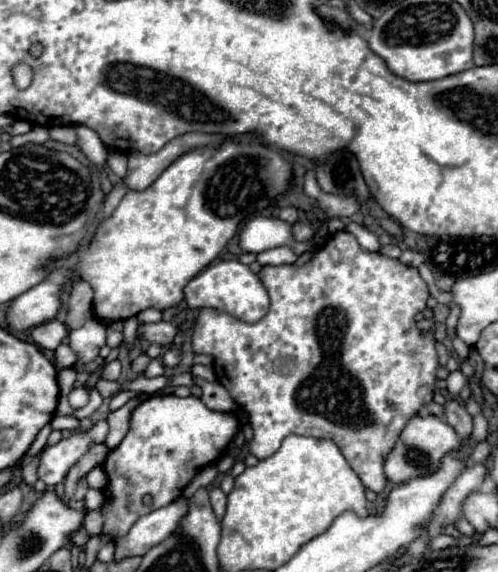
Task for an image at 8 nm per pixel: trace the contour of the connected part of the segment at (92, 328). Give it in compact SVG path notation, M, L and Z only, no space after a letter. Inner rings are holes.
M91 318L79 330L69 332L69 346L77 356L77 364L89 364L99 356L99 348L105 344L105 326Z

